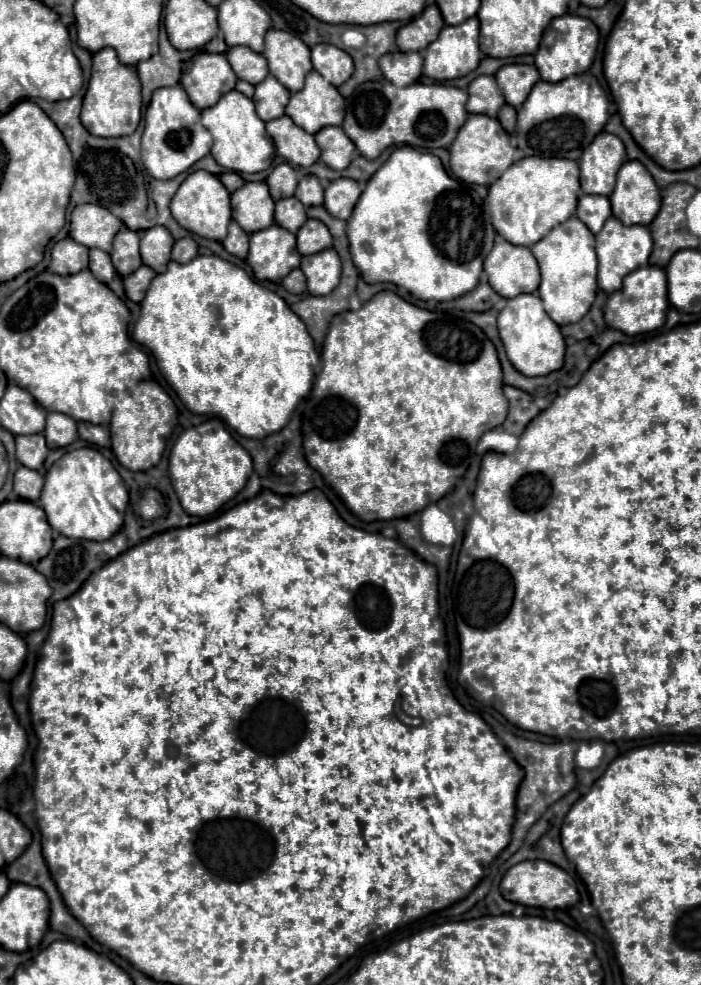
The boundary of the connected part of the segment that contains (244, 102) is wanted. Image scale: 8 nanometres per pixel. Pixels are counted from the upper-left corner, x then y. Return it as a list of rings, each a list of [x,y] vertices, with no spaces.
[[[232,90],[224,94],[216,106],[202,110],[202,124],[210,130],[214,138],[214,146],[212,146],[214,160],[226,170],[254,174],[270,168],[274,156],[272,138],[266,132],[266,124],[256,116],[254,102],[242,92]]]

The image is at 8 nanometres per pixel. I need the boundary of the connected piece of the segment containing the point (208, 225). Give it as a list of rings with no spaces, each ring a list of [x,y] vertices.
[[[196,170],[180,184],[176,196],[172,198],[170,210],[182,228],[202,238],[222,242],[230,222],[230,192],[224,188],[224,184],[216,174],[210,174],[206,170]]]

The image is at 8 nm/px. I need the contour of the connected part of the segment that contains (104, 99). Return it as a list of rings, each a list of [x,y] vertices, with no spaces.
[[[102,48],[94,54],[92,64],[92,76],[90,84],[84,96],[82,114],[80,120],[88,132],[94,136],[126,136],[132,134],[138,128],[142,116],[142,84],[138,80],[138,74],[132,66],[126,66],[118,60],[114,48]]]

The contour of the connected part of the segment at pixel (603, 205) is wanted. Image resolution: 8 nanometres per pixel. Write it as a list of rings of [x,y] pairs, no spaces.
[[[588,194],[580,196],[576,216],[580,220],[584,220],[584,224],[594,234],[598,234],[600,228],[604,226],[604,222],[612,216],[612,208],[610,208],[608,196],[588,196]]]

